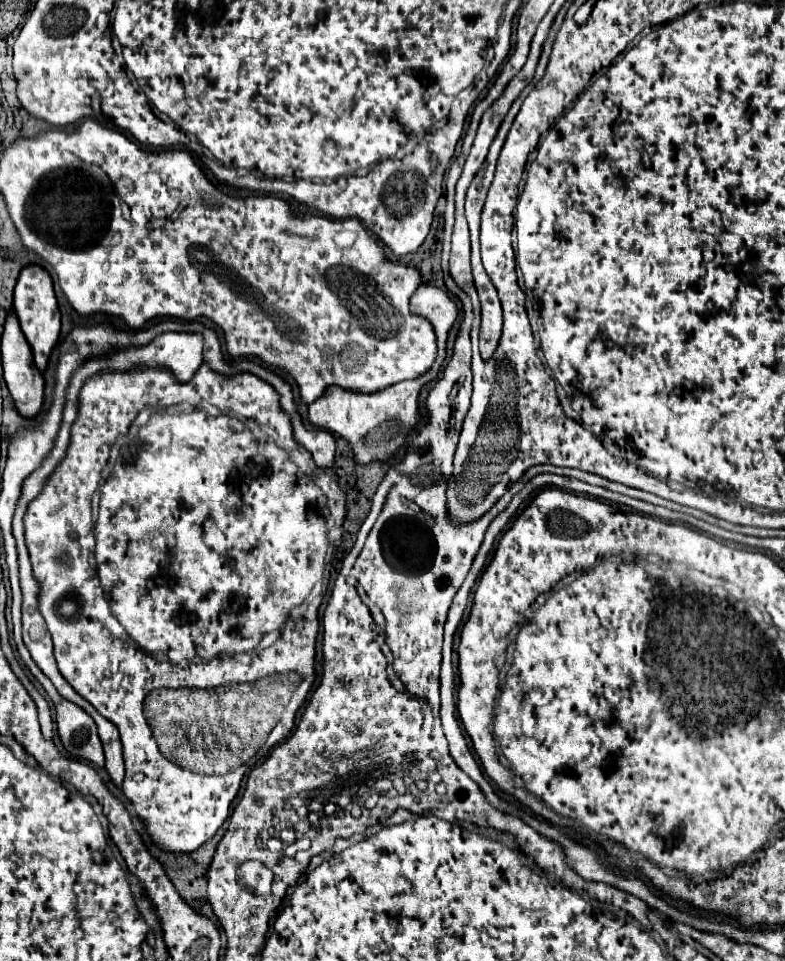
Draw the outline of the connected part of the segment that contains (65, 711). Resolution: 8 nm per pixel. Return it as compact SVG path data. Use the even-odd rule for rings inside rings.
M49 679L39 681L39 683L43 685L47 695L55 703L57 731L59 731L59 737L61 737L65 749L69 751L69 755L87 759L87 761L103 767L103 745L99 741L95 721L81 707L63 699Z

